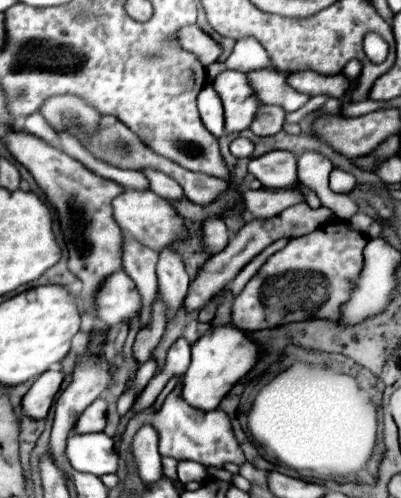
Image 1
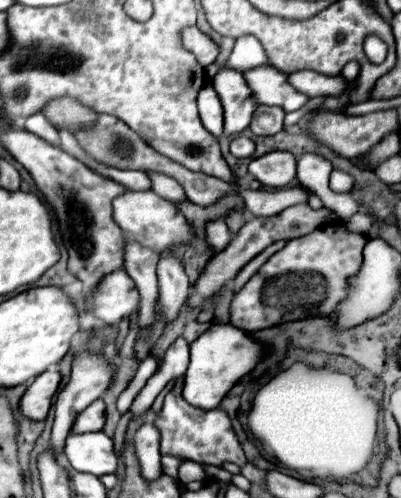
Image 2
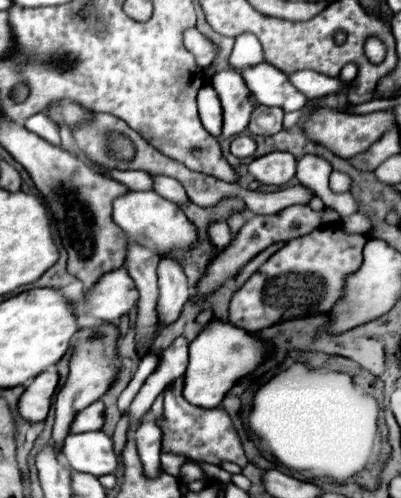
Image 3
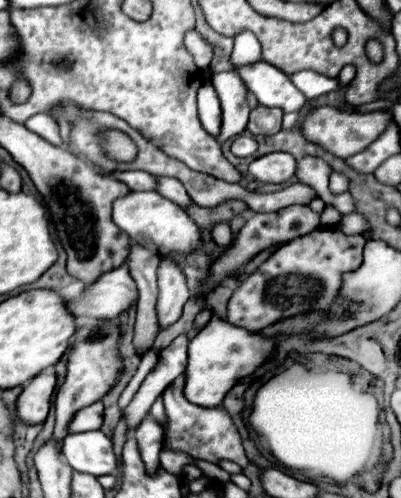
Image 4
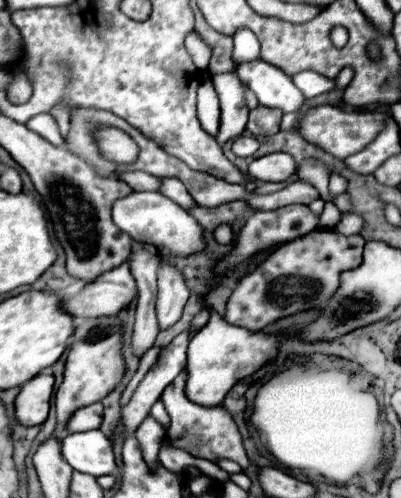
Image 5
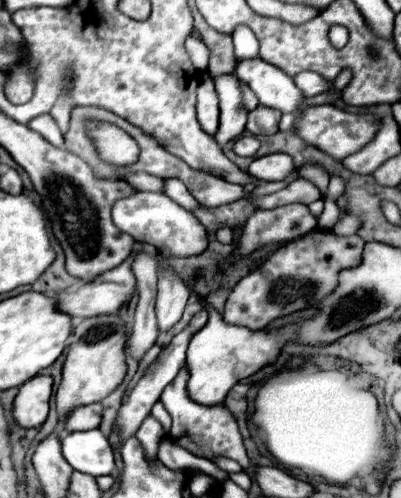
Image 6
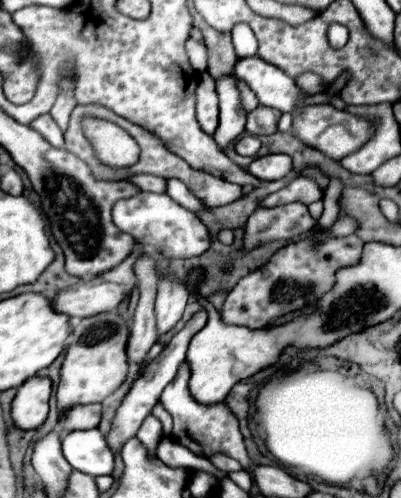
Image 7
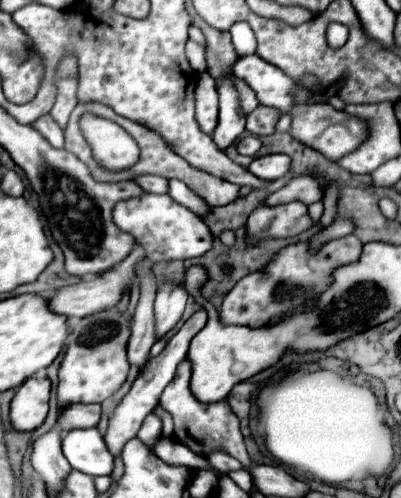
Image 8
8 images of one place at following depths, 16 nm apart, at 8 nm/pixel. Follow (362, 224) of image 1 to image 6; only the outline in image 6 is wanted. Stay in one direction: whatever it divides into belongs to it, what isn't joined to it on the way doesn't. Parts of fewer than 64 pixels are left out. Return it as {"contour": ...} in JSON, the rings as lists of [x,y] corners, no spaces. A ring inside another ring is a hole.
{"contour":[[[342,216],[330,230],[326,230],[328,234],[340,234],[340,236],[350,236],[360,228],[360,220],[354,216]]]}

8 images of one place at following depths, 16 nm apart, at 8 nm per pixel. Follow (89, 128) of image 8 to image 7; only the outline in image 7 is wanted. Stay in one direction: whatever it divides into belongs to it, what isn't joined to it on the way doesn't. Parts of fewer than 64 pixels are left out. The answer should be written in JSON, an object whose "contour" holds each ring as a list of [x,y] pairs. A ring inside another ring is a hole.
{"contour":[[[86,116],[82,120],[82,130],[92,144],[96,158],[110,168],[128,168],[138,162],[138,144],[128,132],[124,132],[114,122]]]}

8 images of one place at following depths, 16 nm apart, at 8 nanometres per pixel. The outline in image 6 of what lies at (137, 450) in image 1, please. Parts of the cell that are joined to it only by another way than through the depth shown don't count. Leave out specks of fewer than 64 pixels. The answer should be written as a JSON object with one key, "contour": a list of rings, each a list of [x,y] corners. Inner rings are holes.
{"contour":[[[148,416],[148,418],[142,422],[142,426],[138,428],[136,438],[138,438],[138,440],[140,440],[140,444],[144,446],[146,456],[148,456],[150,460],[154,460],[154,458],[156,458],[158,444],[160,444],[160,440],[164,438],[162,424],[160,424],[154,416]]]}

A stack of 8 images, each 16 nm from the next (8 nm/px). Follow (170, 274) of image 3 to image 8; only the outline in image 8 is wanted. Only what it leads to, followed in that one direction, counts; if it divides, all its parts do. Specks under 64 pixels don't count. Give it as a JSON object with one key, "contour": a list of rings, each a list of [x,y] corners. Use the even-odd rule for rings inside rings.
{"contour":[[[162,282],[158,286],[158,294],[156,294],[156,302],[154,302],[158,338],[162,338],[166,332],[170,332],[178,324],[178,320],[182,318],[186,300],[188,300],[188,294],[182,288],[182,284]]]}

